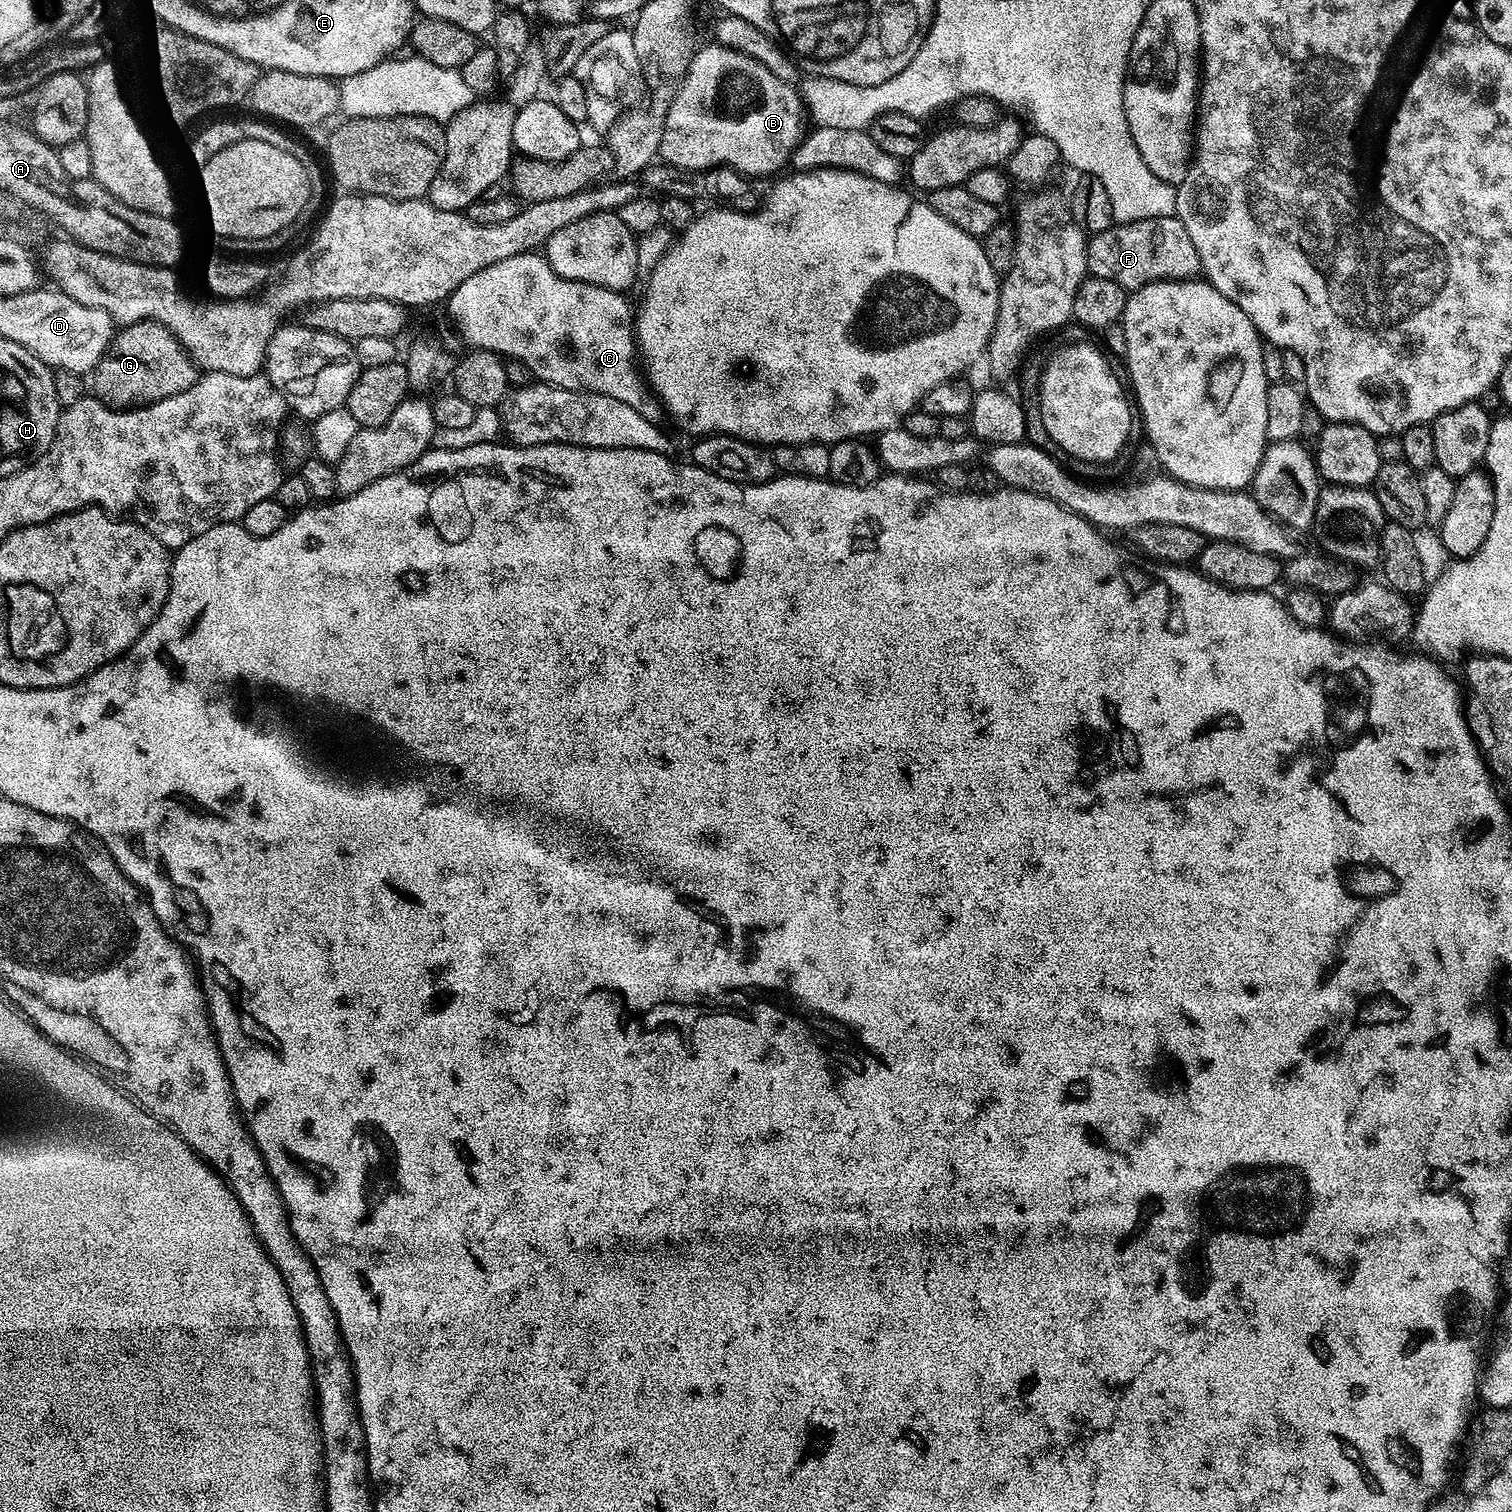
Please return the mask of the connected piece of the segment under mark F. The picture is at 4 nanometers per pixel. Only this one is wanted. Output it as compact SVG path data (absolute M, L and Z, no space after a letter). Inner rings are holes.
M1176 215L1115 223L1093 233L1086 243L1088 272L1117 282L1127 292L1136 291L1152 281L1191 279L1201 271L1194 242Z

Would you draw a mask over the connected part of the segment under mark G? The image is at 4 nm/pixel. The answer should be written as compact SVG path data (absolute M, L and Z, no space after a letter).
M143 320L137 324L125 324L113 335L104 357L90 373L90 388L96 399L108 407L127 410L182 394L182 390L190 390L197 379L195 362L176 341L174 334L158 322Z

